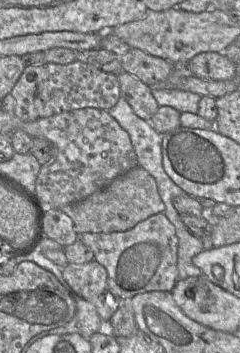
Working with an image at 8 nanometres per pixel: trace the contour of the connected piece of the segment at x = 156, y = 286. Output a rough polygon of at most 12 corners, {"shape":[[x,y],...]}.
{"shape":[[161,212],[78,234],[120,299],[177,283],[178,237]]}

